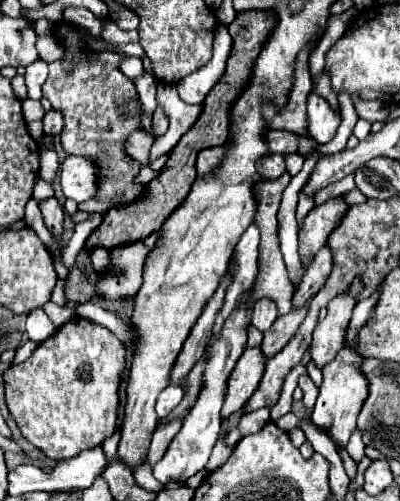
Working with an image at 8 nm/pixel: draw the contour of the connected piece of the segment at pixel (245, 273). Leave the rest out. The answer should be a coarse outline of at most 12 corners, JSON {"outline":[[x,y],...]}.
{"outline":[[251,225],[235,247],[237,269],[213,337],[237,307],[237,297],[257,275],[259,225]]}

